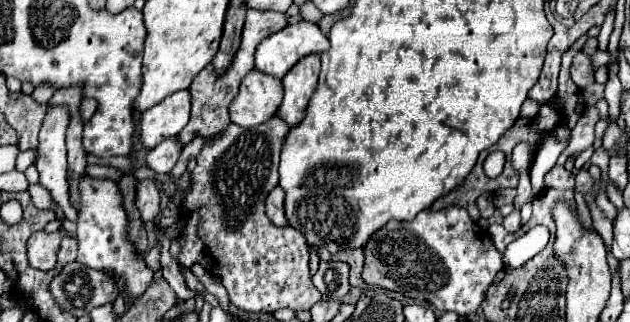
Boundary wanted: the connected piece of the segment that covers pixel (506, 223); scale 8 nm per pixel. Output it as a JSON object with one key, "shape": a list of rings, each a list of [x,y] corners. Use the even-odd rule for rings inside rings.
{"shape":[[[514,209],[509,215],[504,217],[503,226],[509,233],[515,233],[520,229],[520,211]]]}

